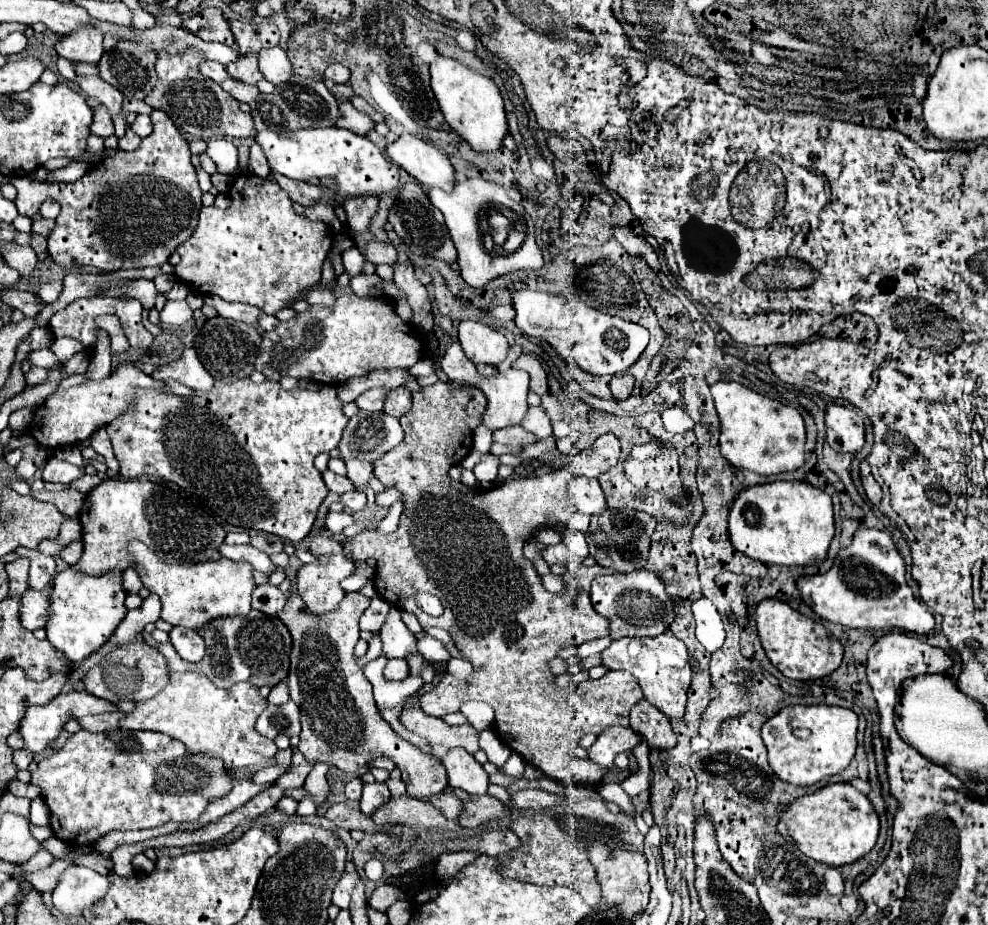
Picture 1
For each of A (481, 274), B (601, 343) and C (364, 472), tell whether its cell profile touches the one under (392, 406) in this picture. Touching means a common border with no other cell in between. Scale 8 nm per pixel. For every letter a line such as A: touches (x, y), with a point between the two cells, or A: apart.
A: apart
B: apart
C: apart

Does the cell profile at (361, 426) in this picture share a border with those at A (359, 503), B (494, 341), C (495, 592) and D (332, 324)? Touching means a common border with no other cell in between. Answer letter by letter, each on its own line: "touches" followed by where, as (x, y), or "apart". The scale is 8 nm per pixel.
A: apart
B: apart
C: touches (395, 445)
D: apart

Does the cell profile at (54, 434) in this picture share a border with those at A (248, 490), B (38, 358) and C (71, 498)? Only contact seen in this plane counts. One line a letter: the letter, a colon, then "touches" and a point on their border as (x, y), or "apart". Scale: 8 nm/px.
A: touches (131, 401)
B: apart
C: apart

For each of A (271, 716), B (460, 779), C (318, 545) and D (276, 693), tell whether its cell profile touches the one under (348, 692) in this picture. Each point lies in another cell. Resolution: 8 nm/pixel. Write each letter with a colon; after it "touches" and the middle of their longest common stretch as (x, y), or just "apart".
A: touches (299, 714)
B: touches (445, 772)
C: touches (310, 610)
D: touches (288, 689)

